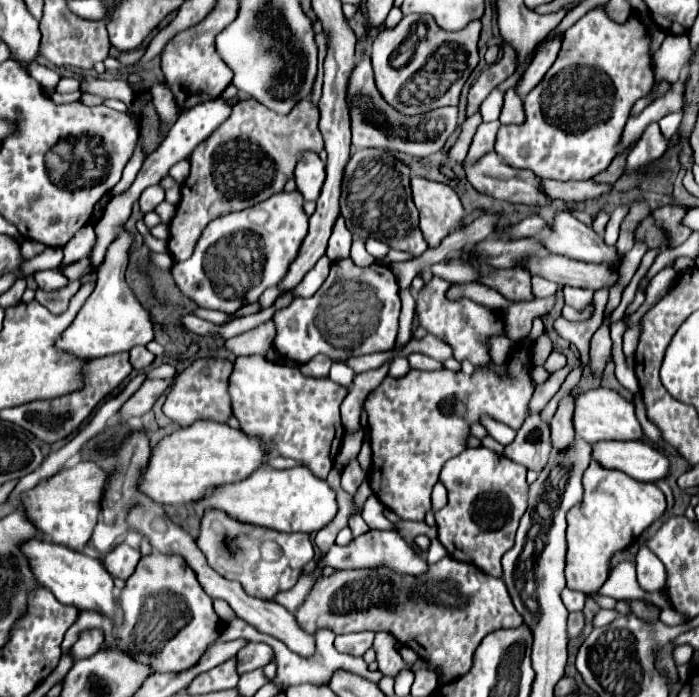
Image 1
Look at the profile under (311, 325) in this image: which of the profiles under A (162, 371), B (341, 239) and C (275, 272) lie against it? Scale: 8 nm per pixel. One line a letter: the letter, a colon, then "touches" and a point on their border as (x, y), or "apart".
A: apart
B: touches (341, 259)
C: apart

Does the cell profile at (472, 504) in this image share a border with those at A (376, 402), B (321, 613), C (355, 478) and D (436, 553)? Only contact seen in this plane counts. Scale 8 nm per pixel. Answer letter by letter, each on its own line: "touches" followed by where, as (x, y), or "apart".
A: touches (449, 459)
B: touches (473, 565)
C: apart
D: touches (442, 545)

